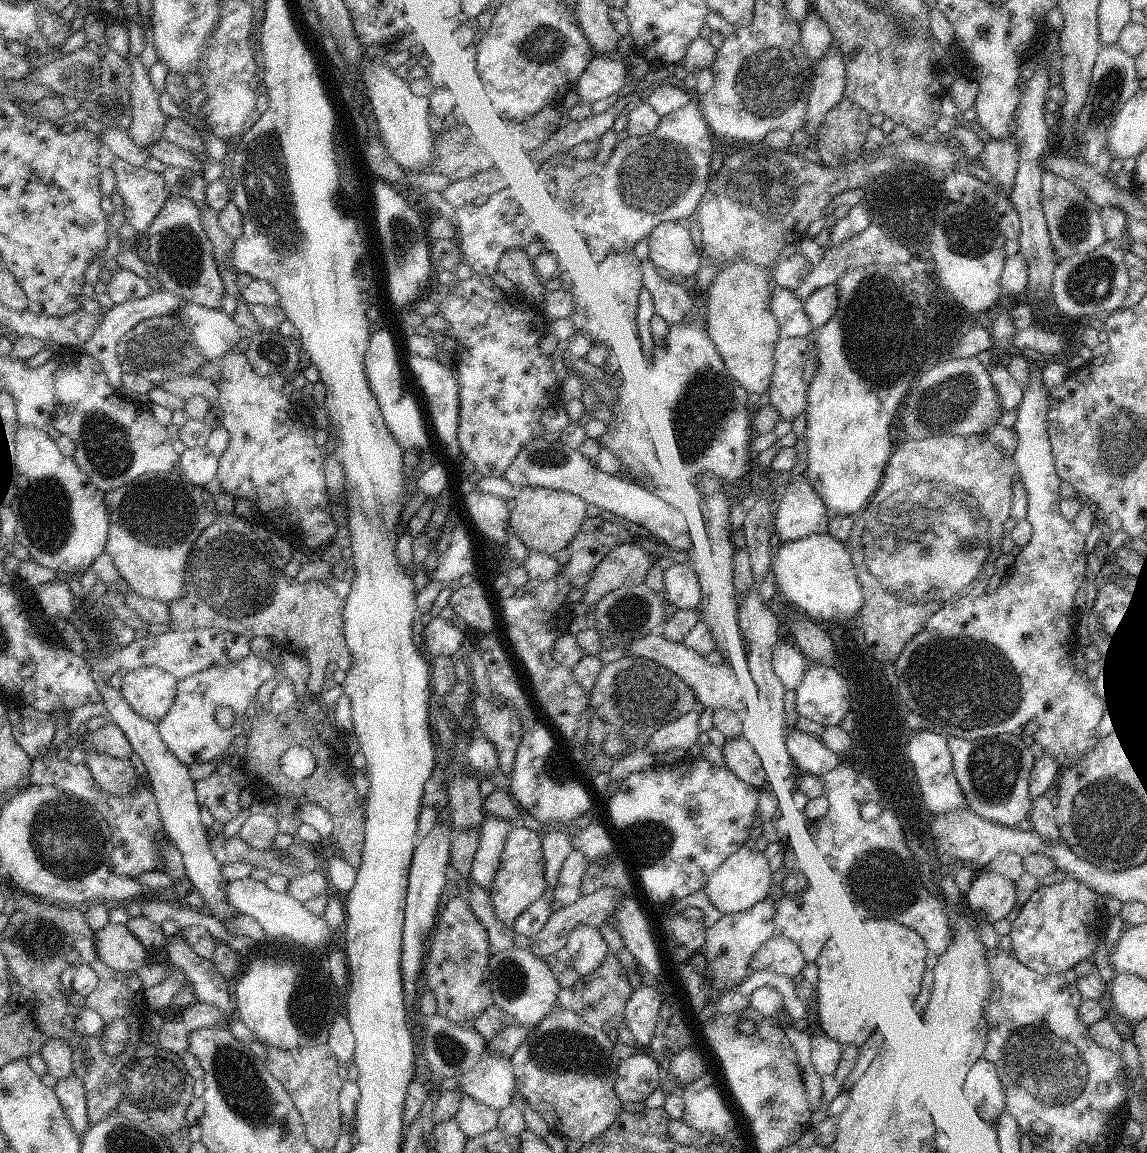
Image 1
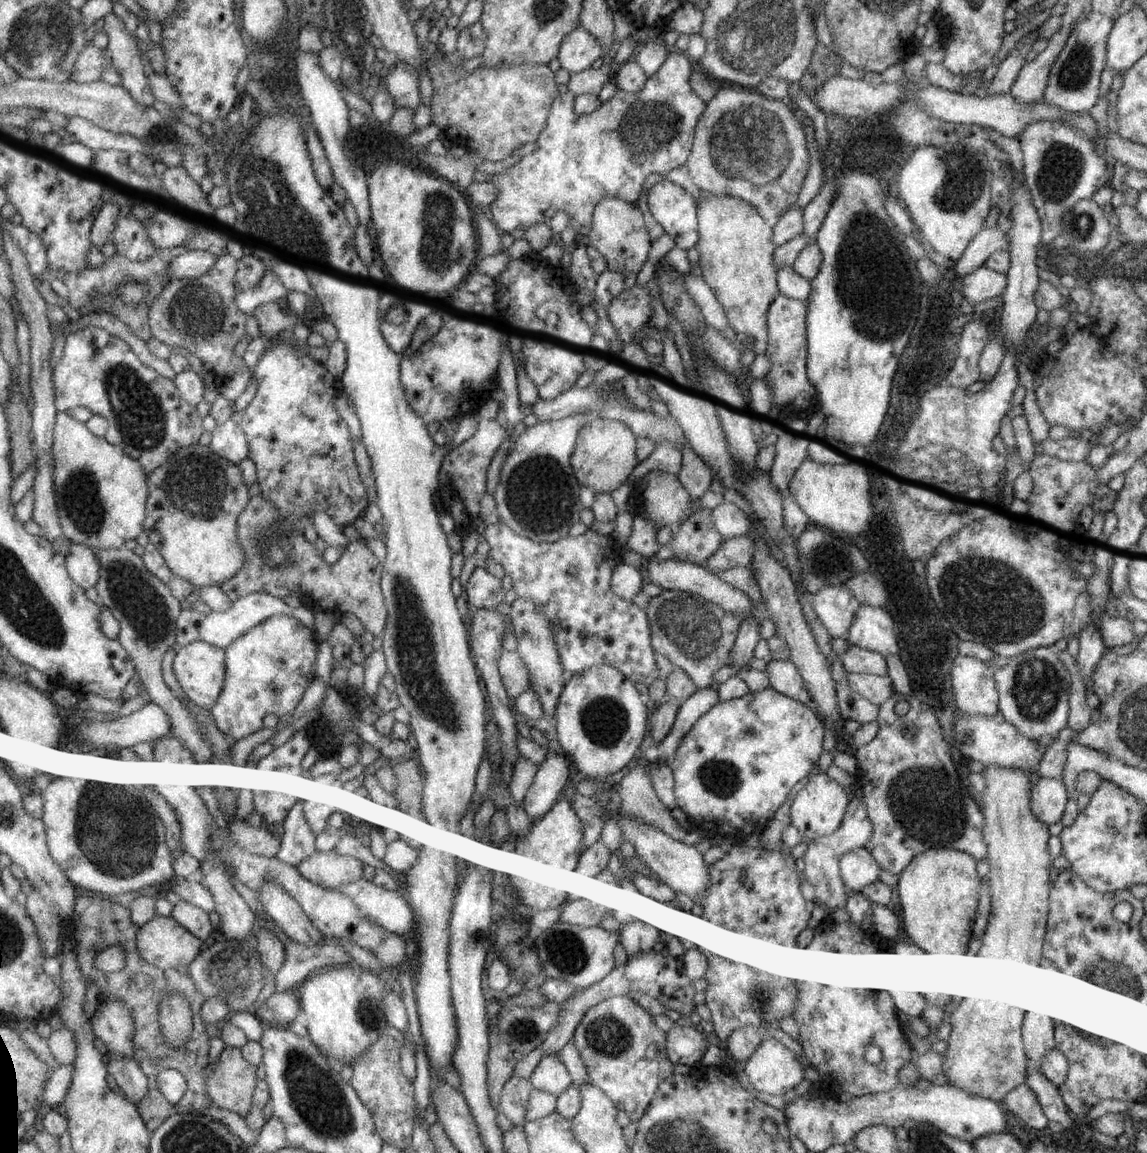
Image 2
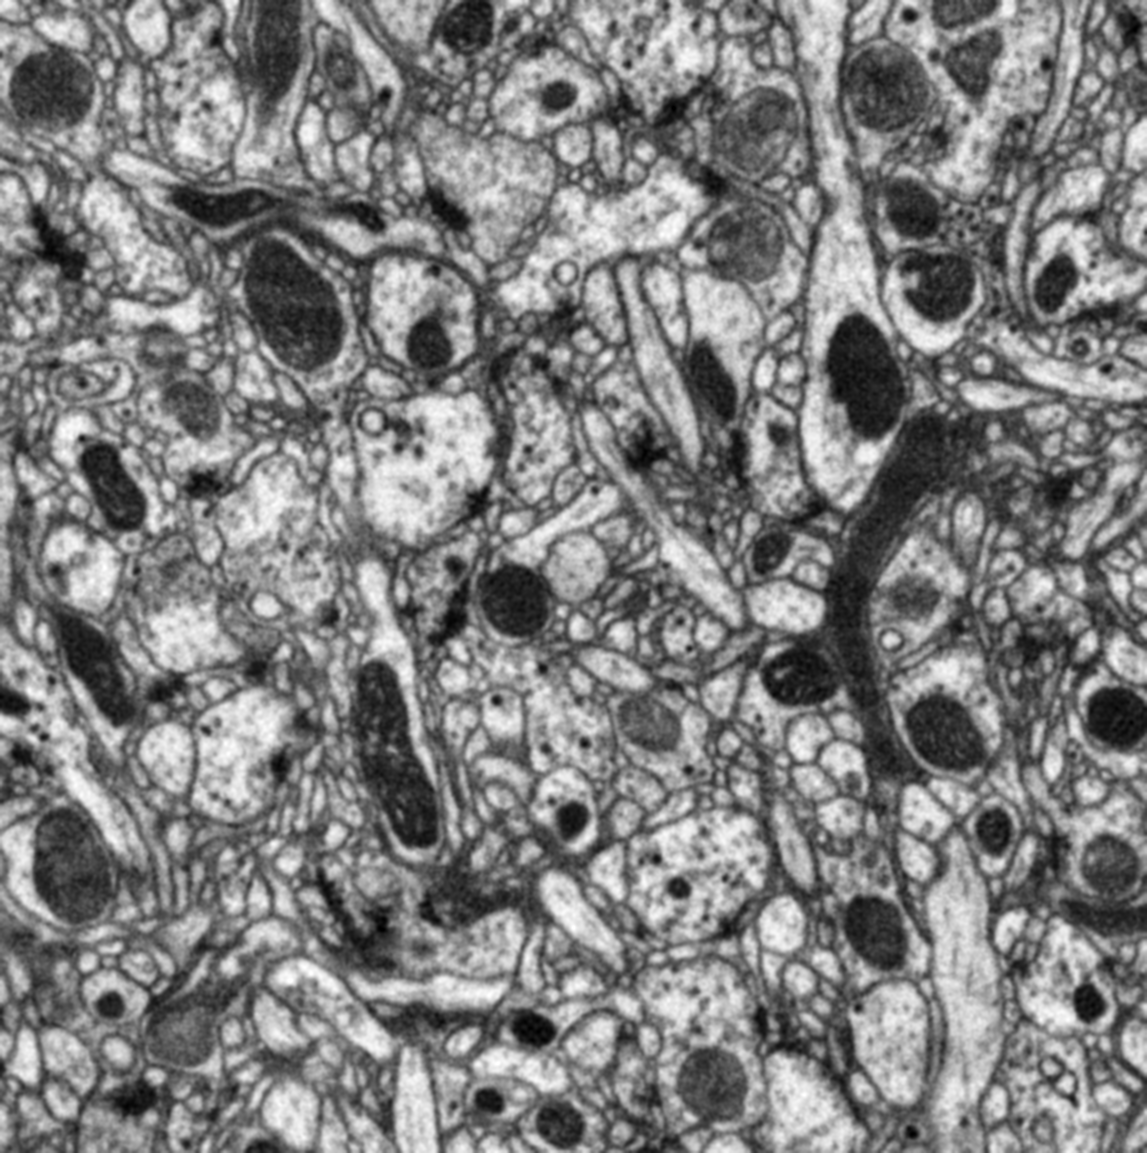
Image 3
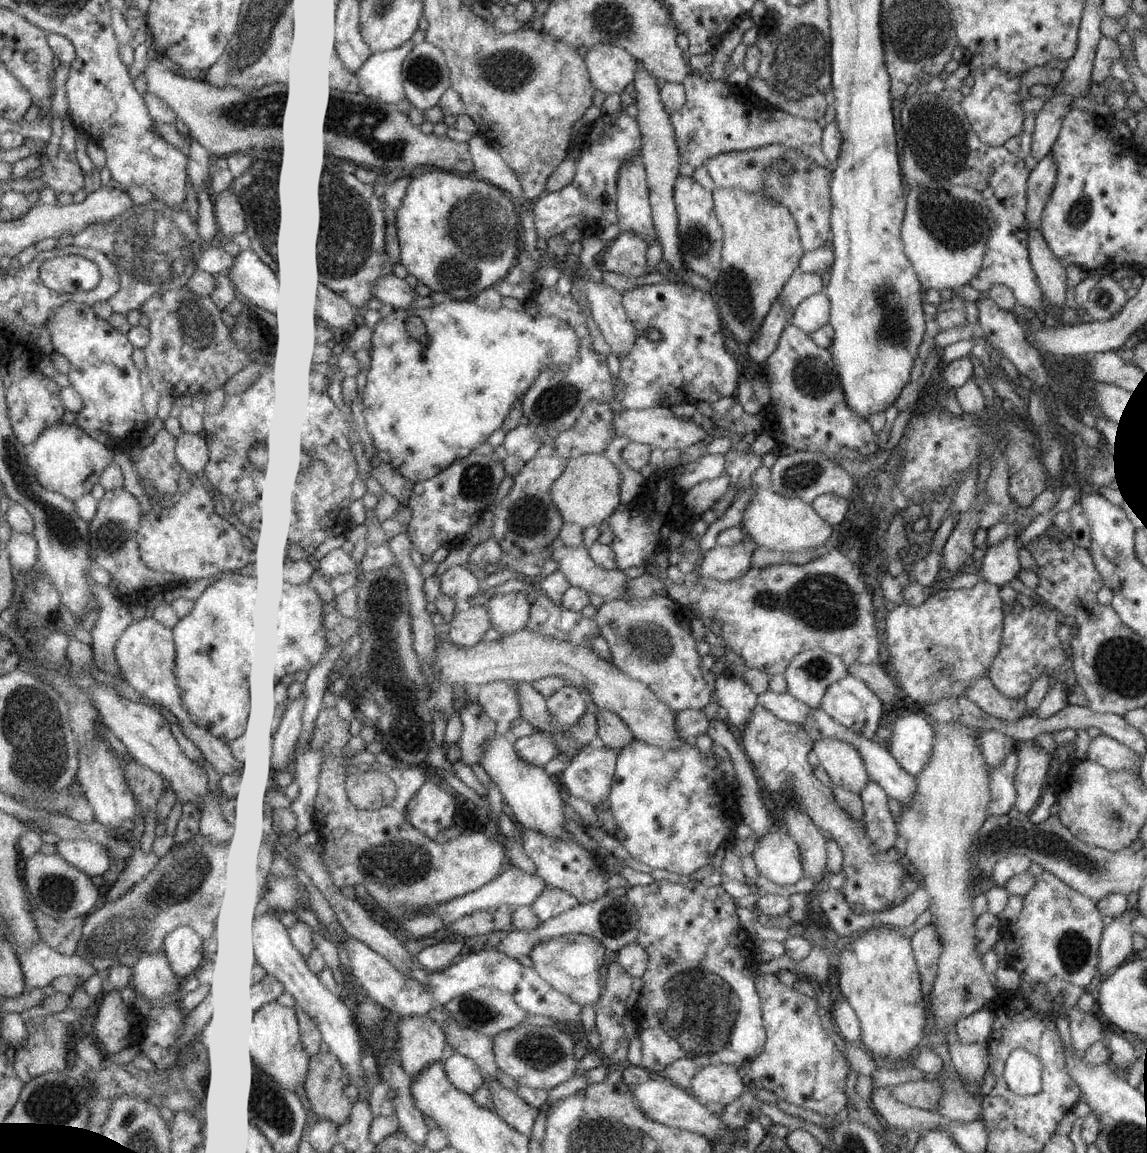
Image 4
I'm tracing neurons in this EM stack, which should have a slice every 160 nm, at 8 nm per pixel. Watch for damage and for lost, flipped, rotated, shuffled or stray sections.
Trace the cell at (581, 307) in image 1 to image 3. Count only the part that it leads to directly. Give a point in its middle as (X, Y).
(601, 299)

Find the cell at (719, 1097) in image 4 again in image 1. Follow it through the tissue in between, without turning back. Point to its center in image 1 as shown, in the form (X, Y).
(712, 1105)

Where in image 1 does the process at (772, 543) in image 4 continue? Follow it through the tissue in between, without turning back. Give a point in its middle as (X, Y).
(816, 574)

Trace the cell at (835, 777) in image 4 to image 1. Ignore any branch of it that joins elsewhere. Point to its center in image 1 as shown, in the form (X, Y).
(809, 756)

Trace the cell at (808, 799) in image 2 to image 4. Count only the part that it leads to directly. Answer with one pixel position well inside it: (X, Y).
(775, 856)

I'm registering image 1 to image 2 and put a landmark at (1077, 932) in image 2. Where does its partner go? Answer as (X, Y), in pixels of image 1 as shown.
(1024, 1019)

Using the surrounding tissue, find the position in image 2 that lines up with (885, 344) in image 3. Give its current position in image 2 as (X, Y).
(896, 240)

